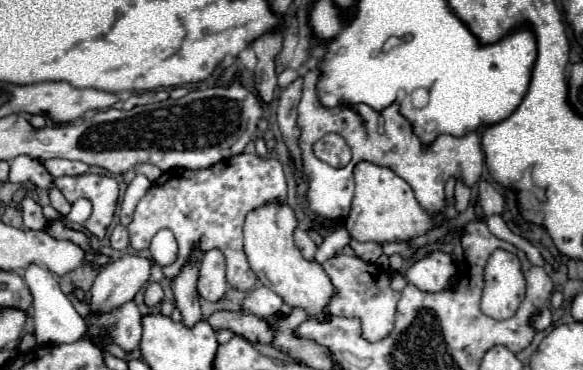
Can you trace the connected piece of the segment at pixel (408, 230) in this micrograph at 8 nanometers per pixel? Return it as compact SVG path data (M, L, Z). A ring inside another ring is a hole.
M375 164L355 166L355 196L351 204L351 216L347 216L347 232L357 242L395 242L425 234L433 228L433 216L419 208L411 186L399 180L389 168L379 168Z

